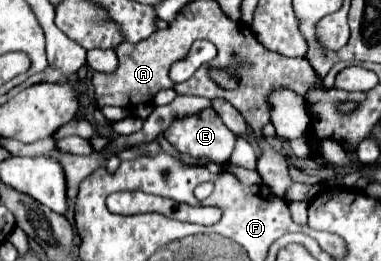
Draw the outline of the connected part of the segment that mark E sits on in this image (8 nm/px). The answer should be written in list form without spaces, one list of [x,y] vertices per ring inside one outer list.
[[[215,110],[175,120],[163,136],[179,152],[193,158],[209,158],[217,164],[225,164],[231,158],[237,142],[237,136],[221,122]]]

